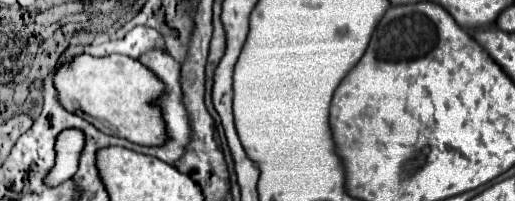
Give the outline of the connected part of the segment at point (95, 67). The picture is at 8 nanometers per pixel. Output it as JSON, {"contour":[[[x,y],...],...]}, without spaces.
{"contour":[[[89,54],[71,56],[55,70],[53,86],[59,104],[67,112],[79,114],[105,134],[145,146],[157,146],[167,140],[161,110],[151,104],[163,92],[163,82],[135,58],[121,54],[101,58]]]}

